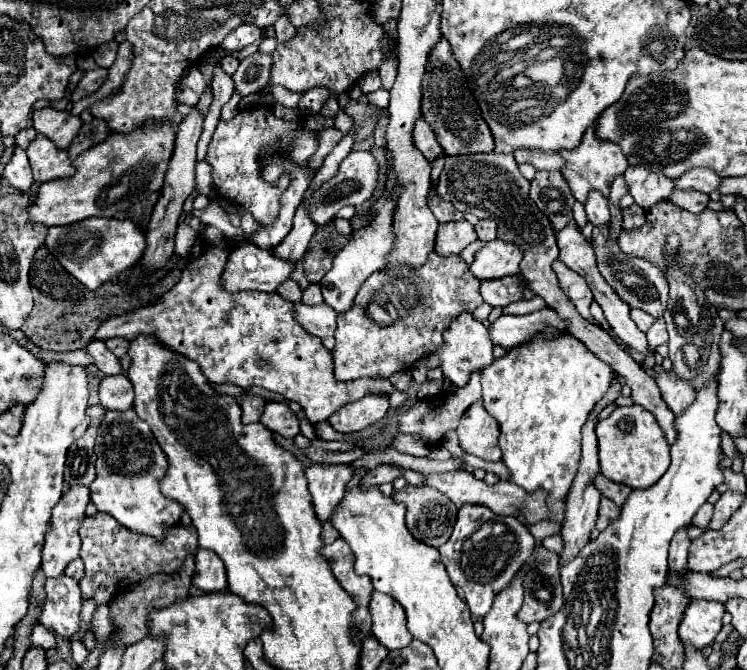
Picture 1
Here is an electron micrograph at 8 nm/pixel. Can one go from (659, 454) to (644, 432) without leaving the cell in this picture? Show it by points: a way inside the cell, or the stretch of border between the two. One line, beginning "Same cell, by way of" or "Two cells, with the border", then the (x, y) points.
Same cell, by way of (654, 447)

